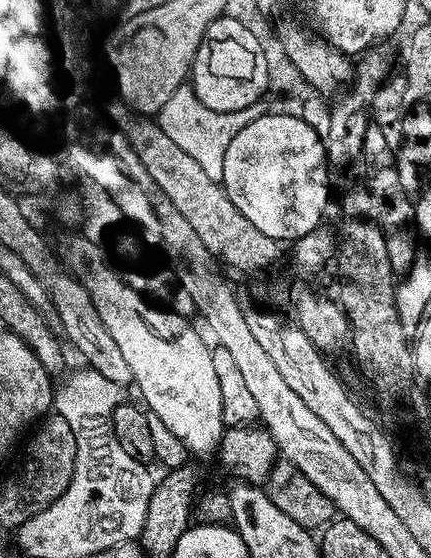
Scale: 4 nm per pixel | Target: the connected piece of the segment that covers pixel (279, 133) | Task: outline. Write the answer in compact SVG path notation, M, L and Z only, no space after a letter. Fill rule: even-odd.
M270 112L251 121L227 144L227 156L223 156L223 176L220 184L225 194L260 232L278 244L292 243L322 225L322 218L329 210L330 159L326 143L317 146L322 139L310 123L300 118L293 122L296 113Z

